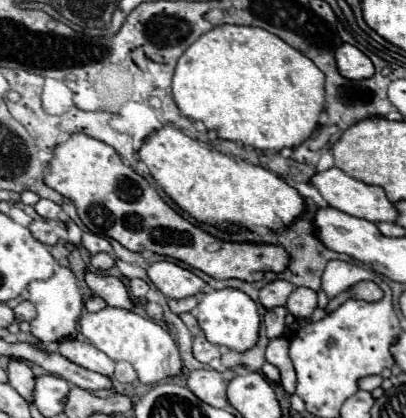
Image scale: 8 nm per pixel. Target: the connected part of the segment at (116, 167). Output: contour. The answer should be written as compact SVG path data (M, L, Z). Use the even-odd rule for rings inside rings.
M74 133L68 141L54 147L44 183L76 205L80 221L92 233L116 239L130 251L148 249L174 257L214 279L260 281L268 271L280 273L286 269L286 251L280 245L228 243L204 233L168 207L156 189L132 167L124 165L110 145L84 133Z

